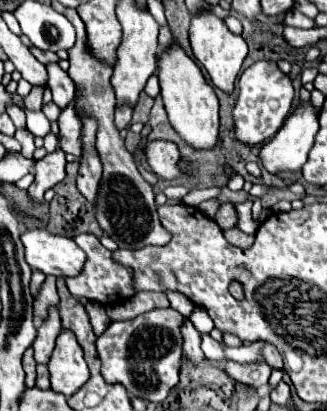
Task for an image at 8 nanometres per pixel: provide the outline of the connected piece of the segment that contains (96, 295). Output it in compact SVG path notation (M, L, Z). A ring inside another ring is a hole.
M77 235L73 237L73 241L77 245L81 245L81 249L85 251L87 259L85 259L85 265L81 269L81 273L77 277L71 277L67 279L67 287L69 291L75 295L75 297L87 297L91 301L99 301L103 305L109 305L113 301L121 301L121 299L127 299L129 295L133 295L133 283L131 283L131 277L133 277L133 269L129 267L123 267L123 265L117 265L113 259L111 259L111 251L105 249L101 245L101 241L95 237L95 235Z

